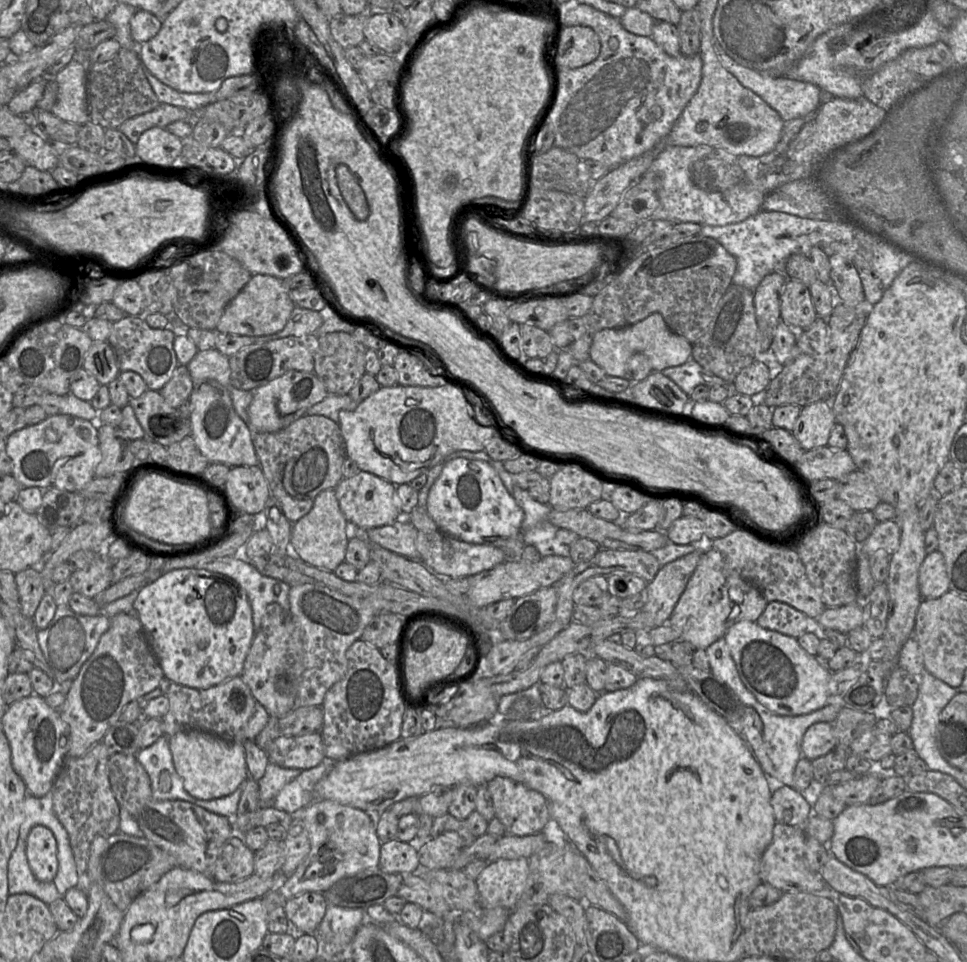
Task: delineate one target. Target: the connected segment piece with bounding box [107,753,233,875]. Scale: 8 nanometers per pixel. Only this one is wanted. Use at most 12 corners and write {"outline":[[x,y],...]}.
{"outline":[[110,755],[119,806],[179,867],[210,875],[228,817],[154,799],[135,755]]}

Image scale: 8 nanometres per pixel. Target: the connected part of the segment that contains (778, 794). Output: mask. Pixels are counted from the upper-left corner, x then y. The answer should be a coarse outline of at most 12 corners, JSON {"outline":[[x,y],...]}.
{"outline":[[785,784],[772,794],[778,823],[803,827],[810,806]]}

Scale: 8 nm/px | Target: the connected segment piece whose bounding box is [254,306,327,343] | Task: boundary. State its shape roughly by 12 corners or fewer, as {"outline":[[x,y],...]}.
{"outline":[[295,306],[281,331],[261,336],[264,343],[315,334],[327,313]]}

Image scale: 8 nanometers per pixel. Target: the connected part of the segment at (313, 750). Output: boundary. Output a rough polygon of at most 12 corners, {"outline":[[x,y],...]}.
{"outline":[[320,731],[281,735],[264,750],[282,768],[307,770],[325,758]]}

